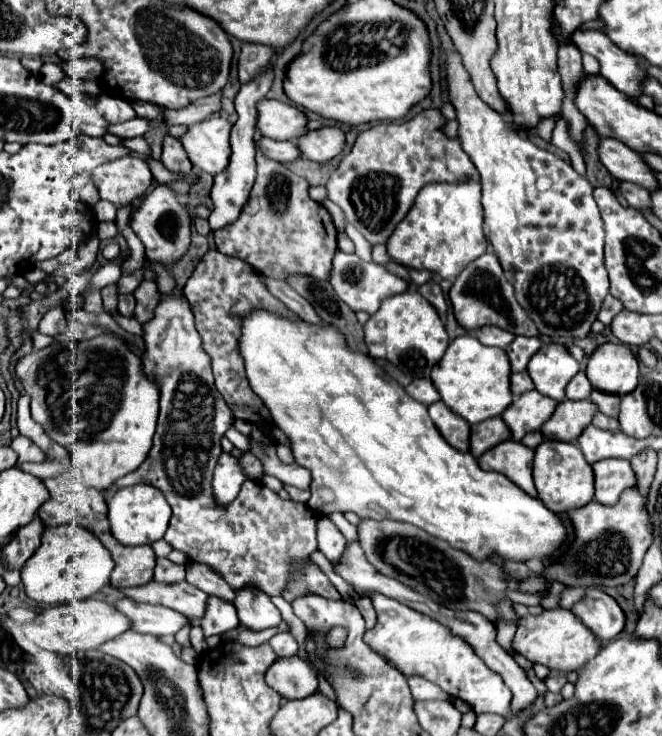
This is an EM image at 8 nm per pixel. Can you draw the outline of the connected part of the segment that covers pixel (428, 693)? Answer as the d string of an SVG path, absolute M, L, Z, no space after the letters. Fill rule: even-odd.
M410 675L406 679L408 679L408 687L412 691L412 697L416 701L420 701L420 699L450 699L438 685L430 683L428 679L424 679L420 675Z

